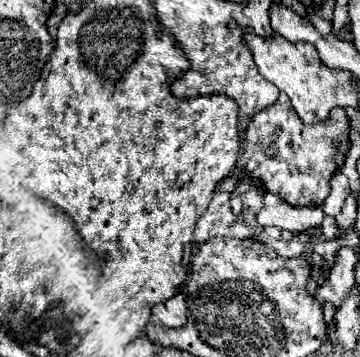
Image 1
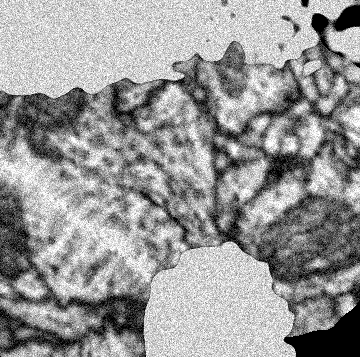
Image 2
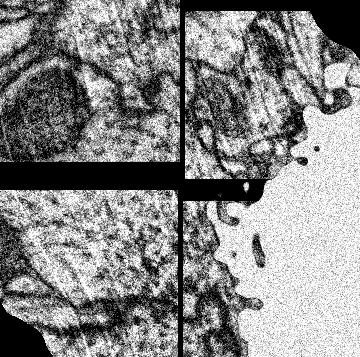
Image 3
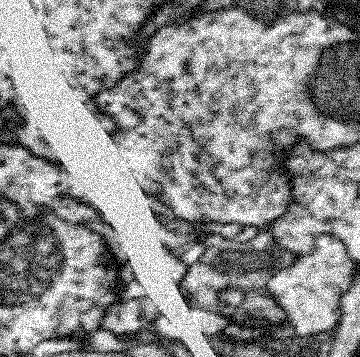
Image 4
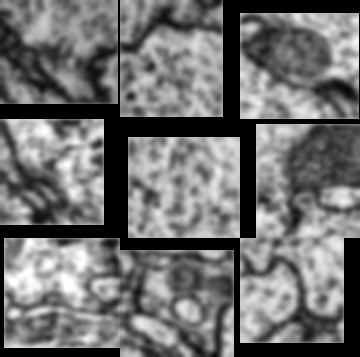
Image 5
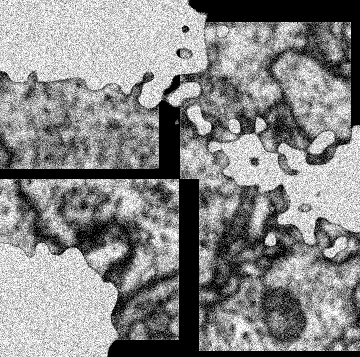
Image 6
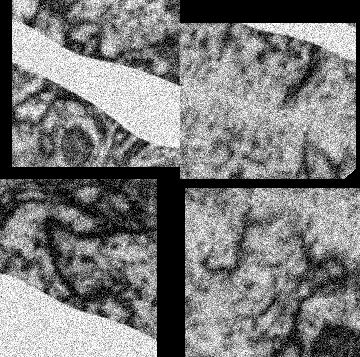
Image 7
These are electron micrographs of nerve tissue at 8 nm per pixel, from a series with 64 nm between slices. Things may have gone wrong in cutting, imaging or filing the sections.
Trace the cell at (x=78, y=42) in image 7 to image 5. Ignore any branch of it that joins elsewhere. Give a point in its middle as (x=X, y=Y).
(x=105, y=287)

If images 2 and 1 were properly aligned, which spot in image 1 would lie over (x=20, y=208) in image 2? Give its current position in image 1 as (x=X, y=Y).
(x=38, y=73)

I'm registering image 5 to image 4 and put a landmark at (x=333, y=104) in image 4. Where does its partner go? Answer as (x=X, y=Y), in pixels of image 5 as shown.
(x=301, y=175)

